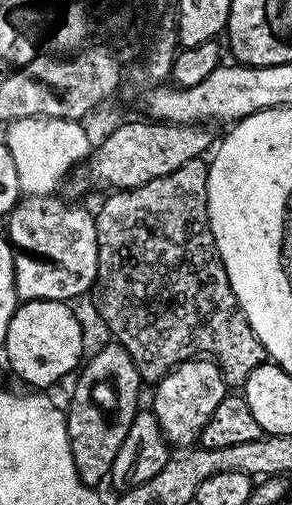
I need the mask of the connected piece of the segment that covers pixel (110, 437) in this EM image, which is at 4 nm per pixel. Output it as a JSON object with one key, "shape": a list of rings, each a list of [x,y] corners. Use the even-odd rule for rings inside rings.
{"shape":[[[108,344],[80,366],[65,414],[77,474],[81,482],[90,487],[100,486],[100,481],[112,474],[115,455],[119,455],[119,447],[123,447],[123,439],[127,439],[127,431],[131,431],[131,423],[138,415],[137,404],[143,390],[141,376],[135,371],[131,355],[127,355],[119,344]]]}

